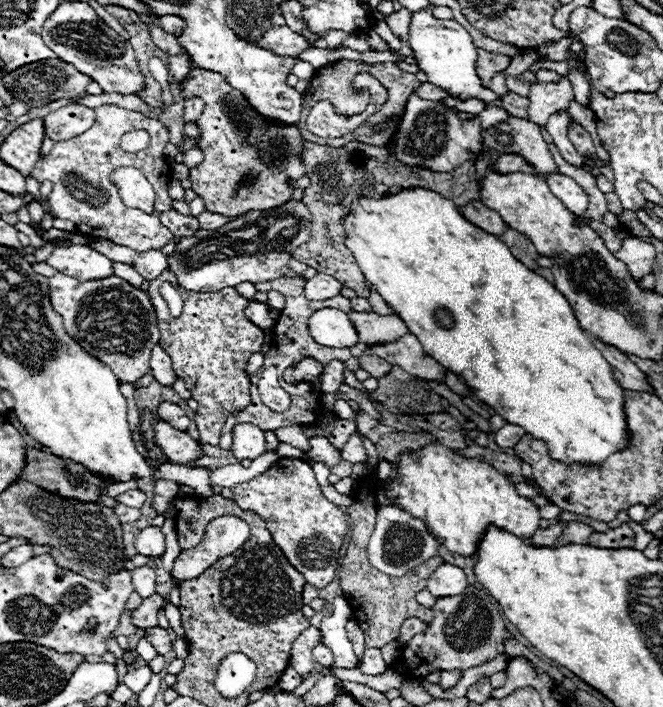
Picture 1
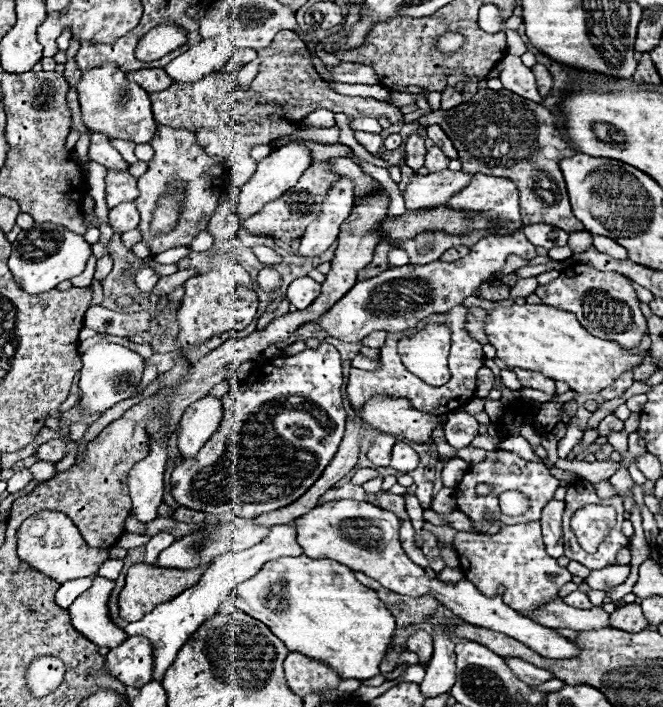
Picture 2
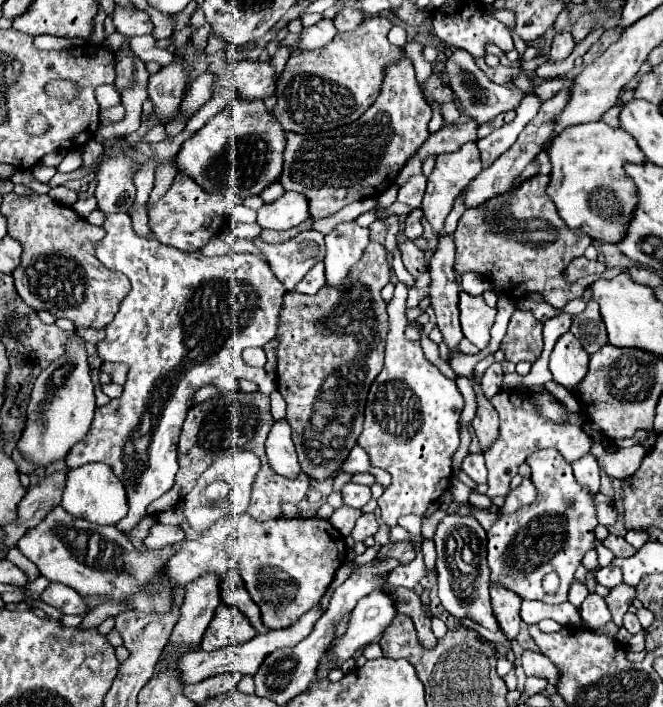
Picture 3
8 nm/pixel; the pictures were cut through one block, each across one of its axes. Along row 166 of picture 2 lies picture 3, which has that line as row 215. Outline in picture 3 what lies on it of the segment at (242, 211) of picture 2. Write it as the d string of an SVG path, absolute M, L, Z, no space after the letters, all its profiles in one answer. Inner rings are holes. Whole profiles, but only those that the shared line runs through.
M284 192L278 200L264 204L258 210L256 222L266 230L290 230L290 228L296 228L298 224L302 224L304 220L308 220L308 200L298 192Z

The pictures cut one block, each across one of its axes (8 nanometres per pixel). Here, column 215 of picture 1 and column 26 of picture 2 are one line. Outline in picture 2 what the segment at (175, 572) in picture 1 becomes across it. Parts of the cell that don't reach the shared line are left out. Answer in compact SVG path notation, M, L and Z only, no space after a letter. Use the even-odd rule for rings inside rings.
M42 510L36 514L36 518L30 516L22 522L18 530L18 556L44 576L62 584L66 580L94 576L98 572L98 564L108 560L108 550L82 544L78 528L68 520L66 514L56 510Z

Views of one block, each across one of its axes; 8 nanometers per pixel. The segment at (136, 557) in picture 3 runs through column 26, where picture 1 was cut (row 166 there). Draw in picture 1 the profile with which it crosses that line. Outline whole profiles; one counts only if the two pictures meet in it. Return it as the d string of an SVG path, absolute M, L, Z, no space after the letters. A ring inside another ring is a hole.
M512 118L496 128L484 132L484 146L494 148L500 154L518 154L530 166L534 166L536 174L556 174L556 162L544 142L538 124L528 120Z

